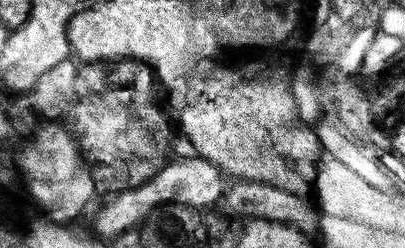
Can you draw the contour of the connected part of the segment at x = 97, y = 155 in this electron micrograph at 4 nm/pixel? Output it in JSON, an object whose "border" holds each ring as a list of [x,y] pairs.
{"border":[[[124,58],[82,65],[81,91],[73,105],[73,132],[96,189],[114,194],[135,188],[148,180],[152,169],[164,159],[171,144],[171,124],[159,105],[156,84],[155,73],[141,60]]]}

